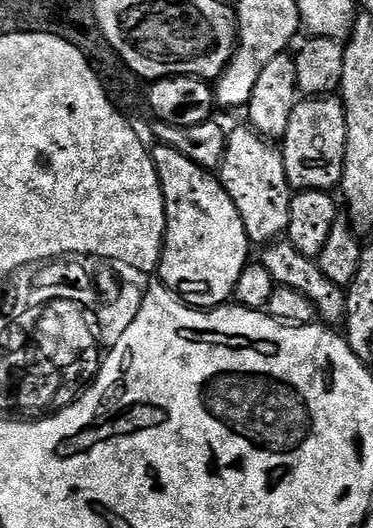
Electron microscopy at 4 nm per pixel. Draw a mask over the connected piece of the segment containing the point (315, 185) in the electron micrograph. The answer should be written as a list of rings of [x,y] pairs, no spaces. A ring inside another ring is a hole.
[[[336,96],[299,99],[289,115],[289,127],[285,127],[285,135],[281,139],[285,175],[292,190],[338,190],[345,164],[345,141],[345,107]]]

